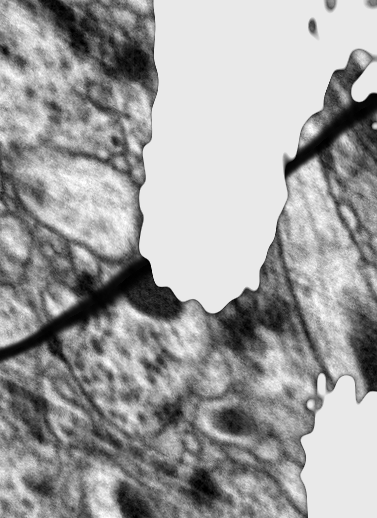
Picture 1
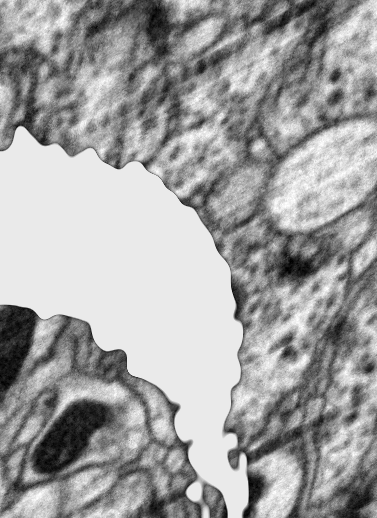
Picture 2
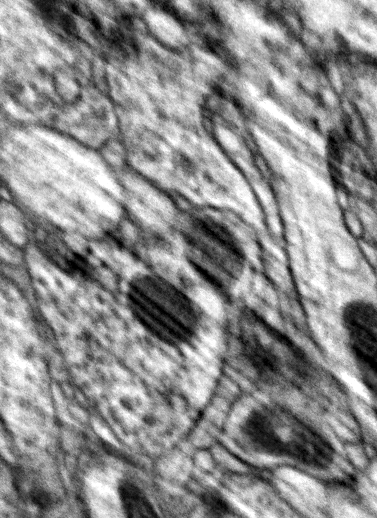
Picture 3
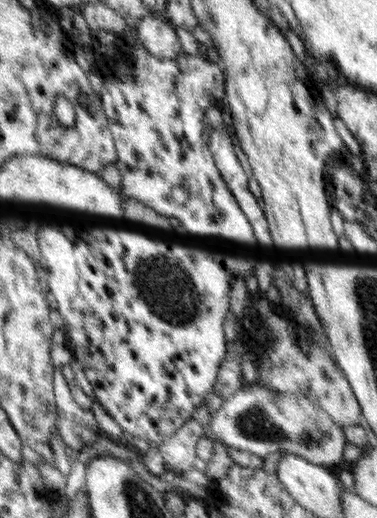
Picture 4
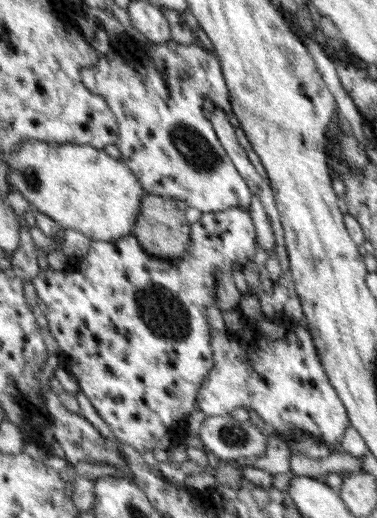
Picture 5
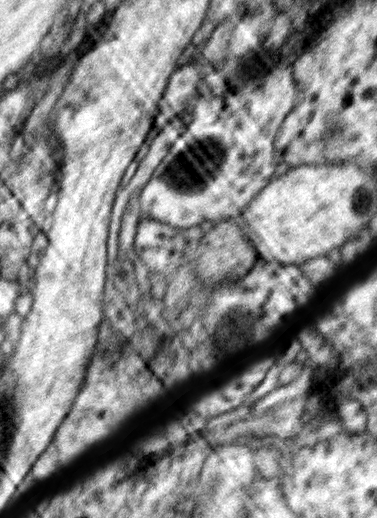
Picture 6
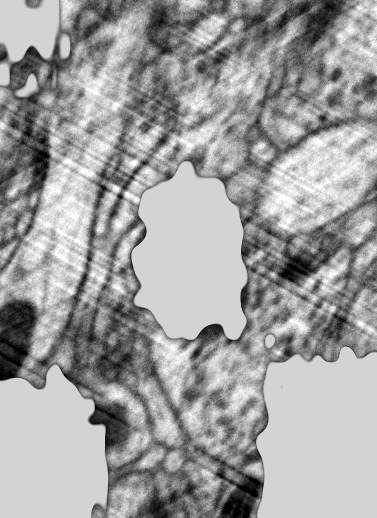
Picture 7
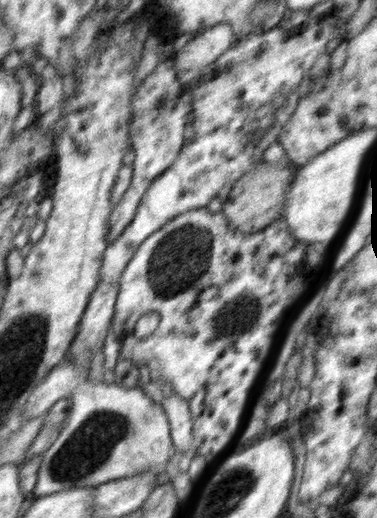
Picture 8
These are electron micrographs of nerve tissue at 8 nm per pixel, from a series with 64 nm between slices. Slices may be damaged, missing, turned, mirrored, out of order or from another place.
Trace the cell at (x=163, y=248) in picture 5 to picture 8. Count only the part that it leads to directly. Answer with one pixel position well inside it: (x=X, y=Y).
(x=258, y=198)

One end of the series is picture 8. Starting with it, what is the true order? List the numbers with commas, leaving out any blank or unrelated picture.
8, 2, 7, 3, 4, 1, 5, 6

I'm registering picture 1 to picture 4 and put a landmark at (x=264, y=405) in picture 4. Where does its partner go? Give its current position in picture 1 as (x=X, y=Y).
(x=254, y=404)

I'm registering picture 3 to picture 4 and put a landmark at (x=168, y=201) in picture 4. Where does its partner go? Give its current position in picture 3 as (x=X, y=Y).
(x=172, y=180)

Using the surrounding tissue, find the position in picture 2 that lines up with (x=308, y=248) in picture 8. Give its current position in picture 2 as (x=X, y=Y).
(x=289, y=239)

